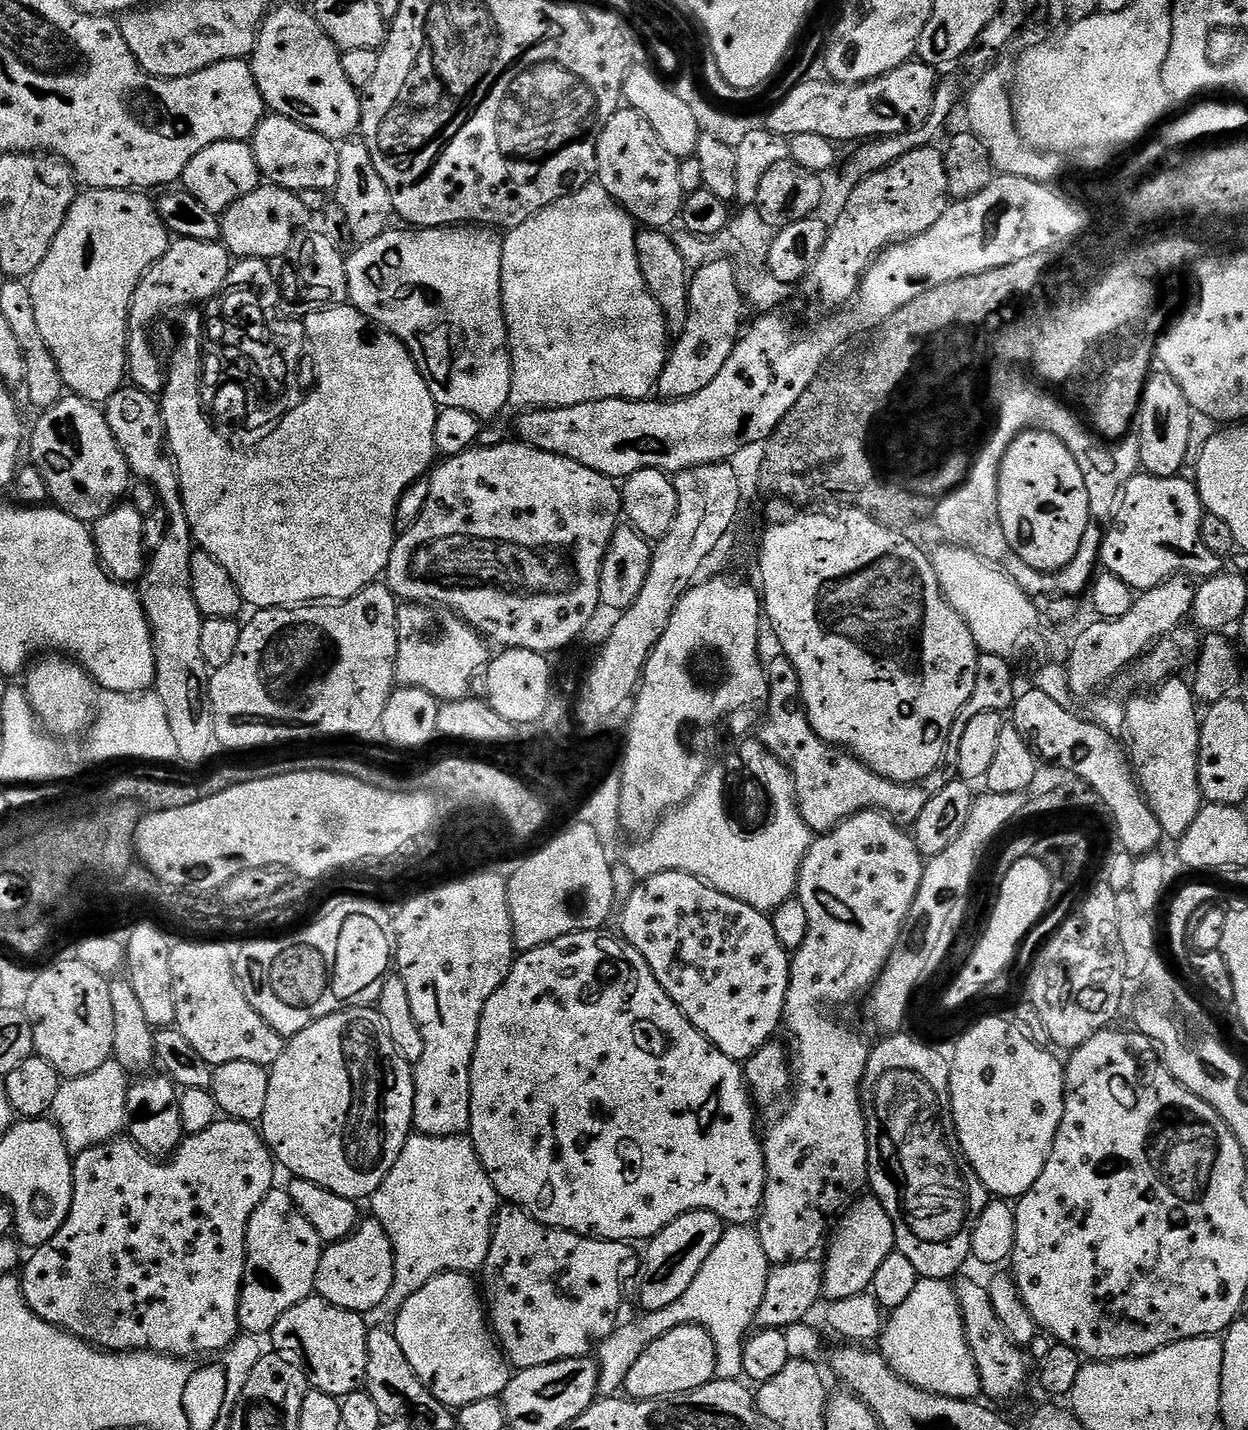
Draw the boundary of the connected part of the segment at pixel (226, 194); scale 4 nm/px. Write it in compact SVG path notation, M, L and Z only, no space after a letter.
M222 140L206 146L198 154L194 154L194 158L190 158L182 177L182 188L198 198L198 202L202 202L206 210L222 214L238 198L252 192L261 180L262 173L256 165L251 143L243 140Z

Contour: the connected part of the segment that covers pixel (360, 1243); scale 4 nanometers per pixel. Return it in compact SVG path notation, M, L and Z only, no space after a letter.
M375 1218L367 1219L361 1219L357 1223L356 1230L351 1232L344 1240L327 1245L321 1251L314 1289L315 1295L322 1297L326 1302L361 1314L375 1313L379 1309L382 1301L390 1294L392 1280L396 1277L396 1254L392 1251L390 1238L384 1227Z

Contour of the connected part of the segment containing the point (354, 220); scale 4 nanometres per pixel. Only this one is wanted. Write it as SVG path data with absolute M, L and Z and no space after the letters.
M348 138L339 145L338 182L334 189L334 203L342 206L346 213L346 222L350 222L350 234L353 241L365 244L389 231L394 220L390 190L386 190L386 182L382 182L382 174L374 166L374 158L370 158L370 150L363 139Z

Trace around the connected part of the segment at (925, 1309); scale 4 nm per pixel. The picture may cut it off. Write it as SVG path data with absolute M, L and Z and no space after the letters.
M917 1279L910 1298L906 1298L902 1306L891 1309L889 1316L892 1317L887 1317L878 1336L878 1351L898 1378L920 1388L921 1391L935 1396L949 1396L955 1400L976 1400L981 1395L980 1375L966 1342L960 1296L952 1286L947 1280Z

